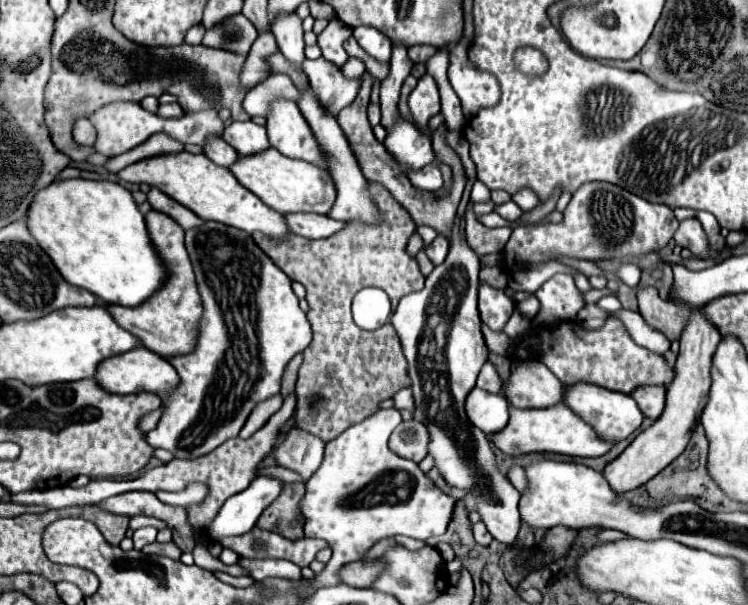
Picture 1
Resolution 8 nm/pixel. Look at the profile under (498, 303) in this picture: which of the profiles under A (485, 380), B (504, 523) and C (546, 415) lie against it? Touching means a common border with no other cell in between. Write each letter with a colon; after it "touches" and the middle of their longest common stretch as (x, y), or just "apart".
A: apart
B: touches (477, 304)
C: apart

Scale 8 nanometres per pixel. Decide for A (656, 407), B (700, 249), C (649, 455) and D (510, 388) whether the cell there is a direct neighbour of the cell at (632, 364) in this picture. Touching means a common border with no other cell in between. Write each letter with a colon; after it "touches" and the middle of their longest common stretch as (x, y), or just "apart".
A: touches (647, 384)
B: apart
C: touches (672, 377)
D: touches (550, 371)

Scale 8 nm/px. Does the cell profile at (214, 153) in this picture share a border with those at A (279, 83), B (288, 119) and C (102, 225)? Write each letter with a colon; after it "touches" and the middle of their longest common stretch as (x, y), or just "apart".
A: apart
B: apart
C: apart

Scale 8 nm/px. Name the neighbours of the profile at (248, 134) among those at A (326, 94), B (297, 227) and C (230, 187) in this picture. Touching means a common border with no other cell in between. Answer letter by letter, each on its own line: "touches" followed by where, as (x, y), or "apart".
A: apart
B: apart
C: apart

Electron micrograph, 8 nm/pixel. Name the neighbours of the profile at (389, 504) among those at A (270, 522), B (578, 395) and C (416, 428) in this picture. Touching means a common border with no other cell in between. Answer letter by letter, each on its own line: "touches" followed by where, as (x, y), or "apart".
A: touches (301, 510)
B: apart
C: touches (395, 452)

